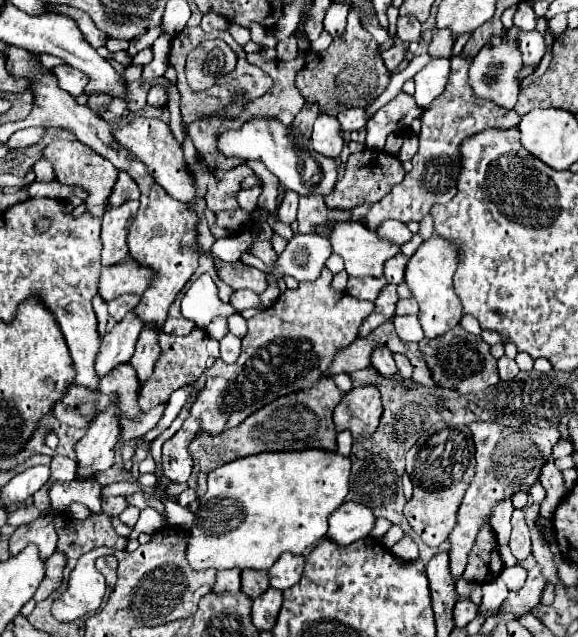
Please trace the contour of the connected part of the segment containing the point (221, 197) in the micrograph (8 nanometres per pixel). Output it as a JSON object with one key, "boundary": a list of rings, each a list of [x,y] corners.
{"boundary":[[[246,164],[243,165],[228,171],[220,171],[221,181],[208,184],[205,201],[207,207],[214,213],[240,208],[236,196],[241,190],[241,181],[247,176],[254,174]]]}

